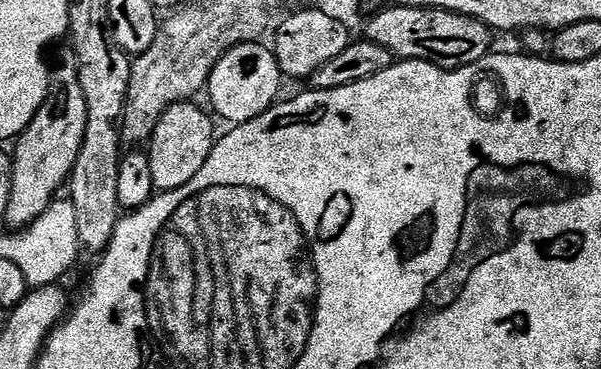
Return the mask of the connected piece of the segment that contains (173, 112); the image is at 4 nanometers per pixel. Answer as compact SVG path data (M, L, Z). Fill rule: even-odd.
M191 101L174 104L167 109L154 129L154 135L147 149L156 190L160 192L176 190L197 175L211 154L215 142L212 122L214 123L212 116L209 113L207 115Z

